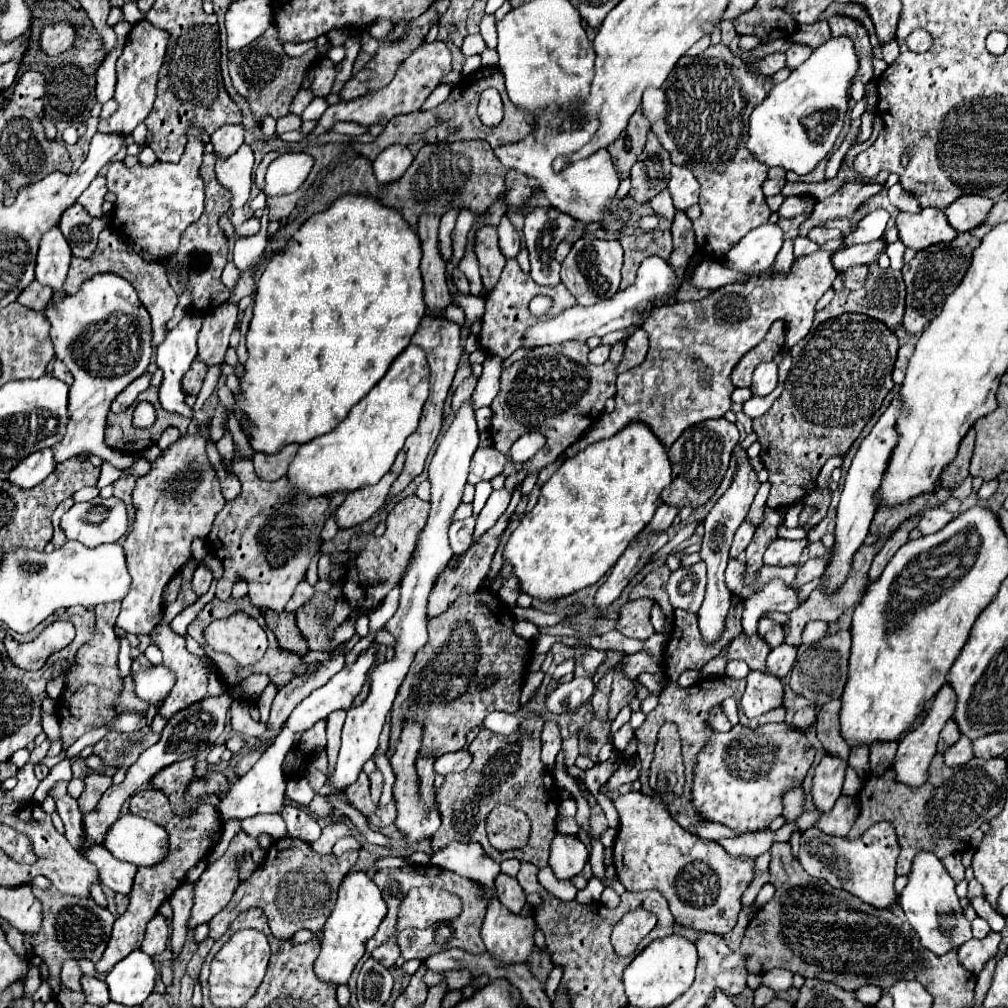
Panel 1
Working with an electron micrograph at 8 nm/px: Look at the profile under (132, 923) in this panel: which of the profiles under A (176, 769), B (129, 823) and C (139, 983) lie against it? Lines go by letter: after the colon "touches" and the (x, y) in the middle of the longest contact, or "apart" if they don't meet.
A: touches (167, 799)
B: touches (163, 829)
C: touches (123, 958)

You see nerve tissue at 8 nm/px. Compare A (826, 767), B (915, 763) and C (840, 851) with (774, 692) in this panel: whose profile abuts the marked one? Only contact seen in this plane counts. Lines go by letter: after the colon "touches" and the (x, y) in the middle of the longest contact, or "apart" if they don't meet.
A: apart
B: apart
C: apart

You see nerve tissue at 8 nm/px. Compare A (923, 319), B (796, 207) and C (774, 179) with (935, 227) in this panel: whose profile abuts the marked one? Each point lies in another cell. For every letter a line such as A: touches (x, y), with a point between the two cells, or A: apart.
A: touches (939, 242)
B: apart
C: apart

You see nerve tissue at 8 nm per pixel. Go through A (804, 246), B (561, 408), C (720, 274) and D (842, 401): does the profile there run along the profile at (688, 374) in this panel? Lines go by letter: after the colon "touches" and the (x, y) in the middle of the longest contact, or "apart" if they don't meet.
A: touches (808, 253)
B: touches (581, 434)
C: touches (729, 283)
D: touches (798, 341)

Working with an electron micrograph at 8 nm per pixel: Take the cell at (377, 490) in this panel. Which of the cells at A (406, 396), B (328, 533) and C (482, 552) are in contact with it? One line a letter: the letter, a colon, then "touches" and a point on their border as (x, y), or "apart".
A: touches (381, 478)
B: touches (335, 519)
C: apart

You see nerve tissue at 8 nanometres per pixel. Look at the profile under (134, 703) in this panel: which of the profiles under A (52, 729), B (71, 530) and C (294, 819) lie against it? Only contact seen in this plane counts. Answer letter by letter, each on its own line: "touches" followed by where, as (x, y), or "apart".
A: apart
B: apart
C: apart

